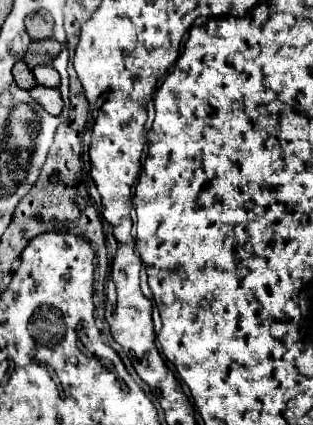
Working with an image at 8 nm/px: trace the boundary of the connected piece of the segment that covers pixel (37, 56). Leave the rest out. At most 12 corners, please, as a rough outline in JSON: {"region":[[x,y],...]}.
{"region":[[56,39],[32,41],[24,63],[50,65],[62,45]]}

